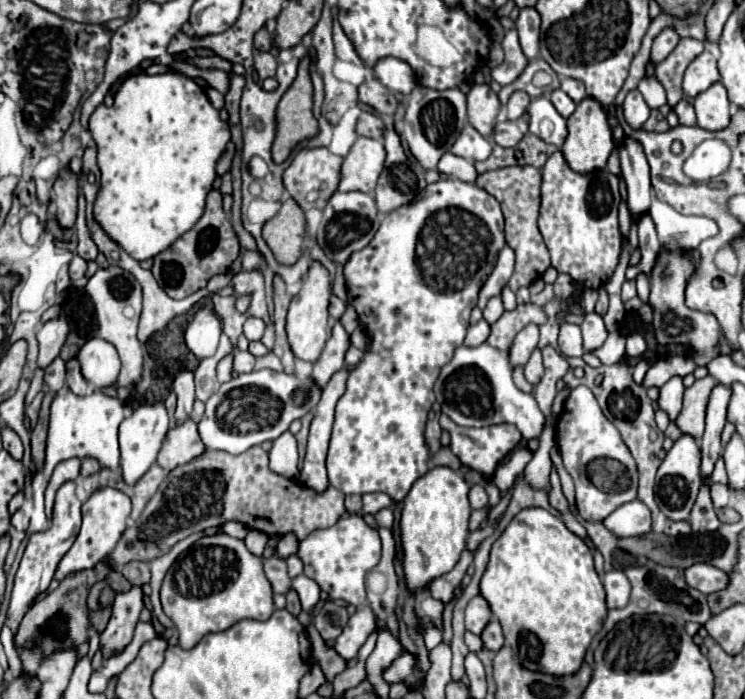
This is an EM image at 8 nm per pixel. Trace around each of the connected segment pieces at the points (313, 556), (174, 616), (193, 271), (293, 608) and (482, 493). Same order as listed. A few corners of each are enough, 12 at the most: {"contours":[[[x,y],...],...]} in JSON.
{"contours":[[[358,514],[314,530],[304,574],[332,600],[366,604],[380,536]],[[204,536],[162,582],[184,650],[244,618],[272,586],[244,540]],[[212,190],[194,228],[154,256],[172,298],[206,288],[240,254]],[[290,588],[286,594],[286,610],[294,616],[302,612],[300,598]],[[482,486],[470,488],[472,508],[484,508],[488,494]]]}

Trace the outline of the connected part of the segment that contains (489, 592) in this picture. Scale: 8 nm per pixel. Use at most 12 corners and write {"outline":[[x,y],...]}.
{"outline":[[544,508],[480,594],[528,670],[574,674],[606,618],[582,538]]}

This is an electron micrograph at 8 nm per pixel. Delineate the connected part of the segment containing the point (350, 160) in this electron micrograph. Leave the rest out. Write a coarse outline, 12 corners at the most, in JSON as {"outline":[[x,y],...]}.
{"outline":[[360,136],[342,162],[338,190],[372,192],[382,140]]}

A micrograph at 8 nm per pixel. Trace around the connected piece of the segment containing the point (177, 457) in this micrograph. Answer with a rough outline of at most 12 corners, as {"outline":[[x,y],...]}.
{"outline":[[188,418],[170,428],[158,454],[164,470],[202,456],[206,446]]}

